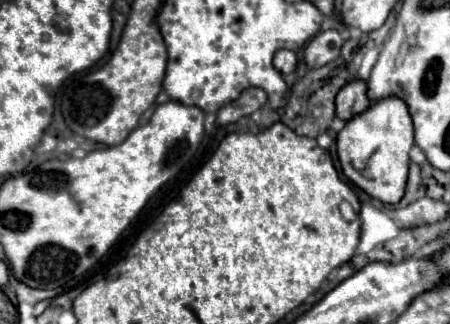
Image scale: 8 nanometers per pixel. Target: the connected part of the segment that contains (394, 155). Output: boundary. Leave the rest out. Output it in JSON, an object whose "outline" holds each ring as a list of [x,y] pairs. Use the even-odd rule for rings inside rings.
{"outline":[[[394,96],[378,100],[366,112],[348,120],[338,132],[336,146],[342,172],[350,182],[384,204],[398,204],[402,200],[410,164],[408,152],[414,146],[412,118],[404,100]]]}

